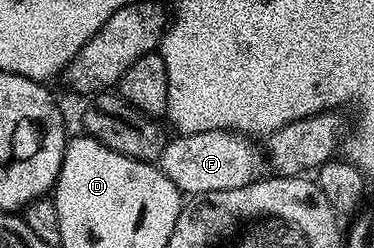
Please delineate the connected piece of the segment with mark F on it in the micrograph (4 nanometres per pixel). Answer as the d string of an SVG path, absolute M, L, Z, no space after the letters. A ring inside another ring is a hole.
M227 129L176 135L166 143L158 168L184 195L246 187L252 181L259 181L266 169L265 154L252 141L255 140L251 136Z

